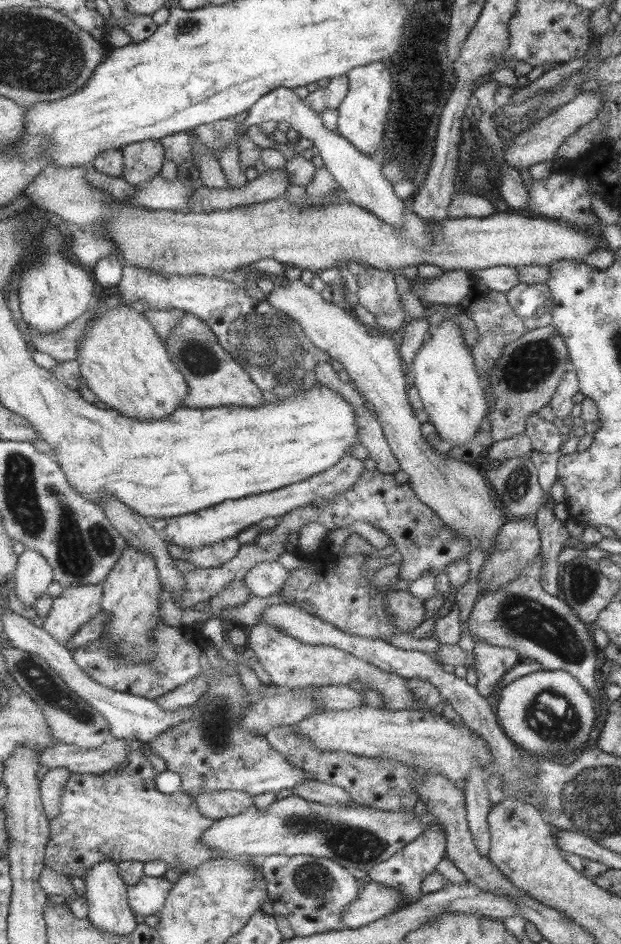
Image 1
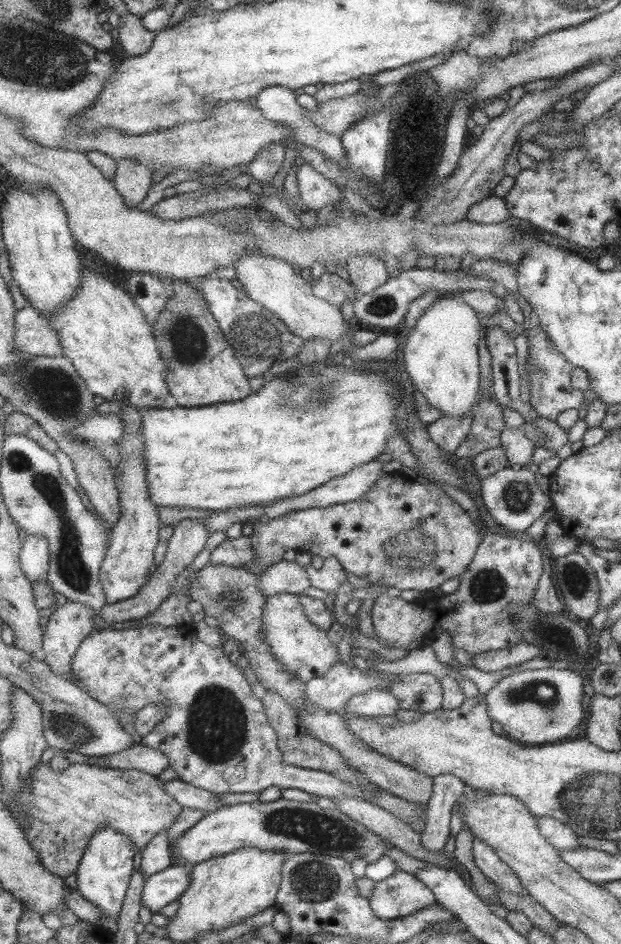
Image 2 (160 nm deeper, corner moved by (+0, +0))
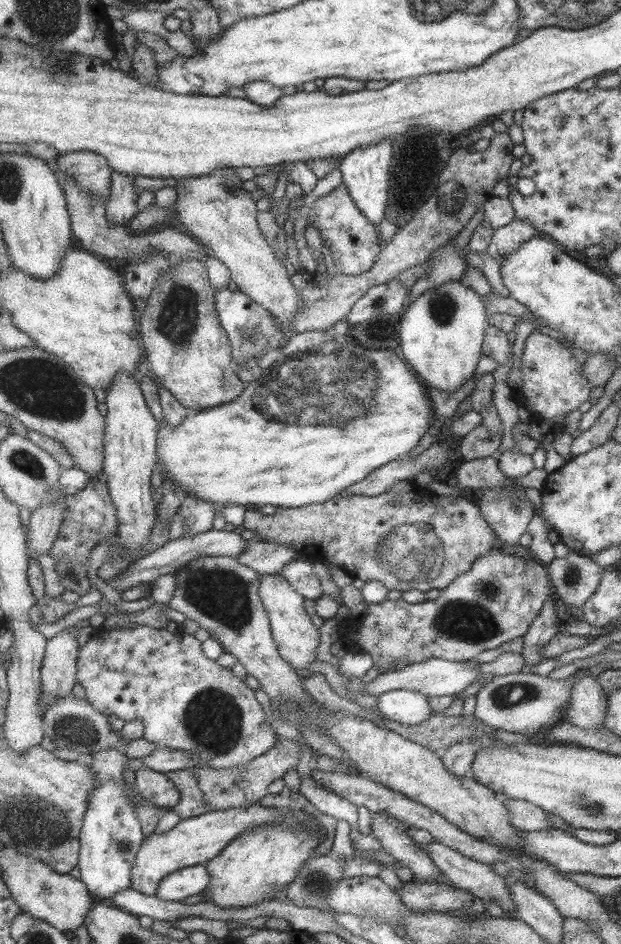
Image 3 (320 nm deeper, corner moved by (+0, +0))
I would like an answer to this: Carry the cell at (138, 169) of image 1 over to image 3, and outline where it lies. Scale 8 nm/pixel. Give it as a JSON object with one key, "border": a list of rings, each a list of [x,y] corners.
{"border":[[[120,172],[112,174],[112,193],[106,202],[106,215],[110,219],[110,226],[128,224],[139,214],[137,202],[140,193],[137,193],[132,177],[133,175]]]}

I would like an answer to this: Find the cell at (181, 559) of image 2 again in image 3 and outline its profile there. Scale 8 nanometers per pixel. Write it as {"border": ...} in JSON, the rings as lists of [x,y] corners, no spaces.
{"border":[[[184,496],[178,508],[180,515],[185,519],[185,533],[181,537],[190,537],[211,530],[211,521],[217,509],[217,505],[211,502]]]}

